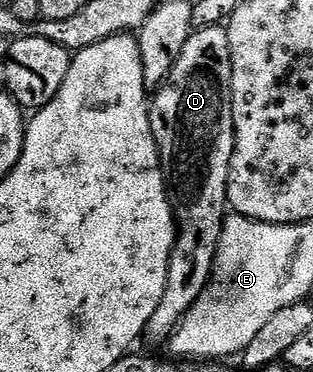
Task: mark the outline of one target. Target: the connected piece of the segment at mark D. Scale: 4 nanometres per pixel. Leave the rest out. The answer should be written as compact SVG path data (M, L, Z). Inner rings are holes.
M208 25L189 36L187 47L183 47L183 55L179 55L168 81L156 90L157 98L154 96L151 101L149 122L177 219L177 242L169 260L167 287L143 334L144 340L153 345L164 346L168 342L213 276L213 261L229 204L227 183L233 154L232 70L228 28Z

